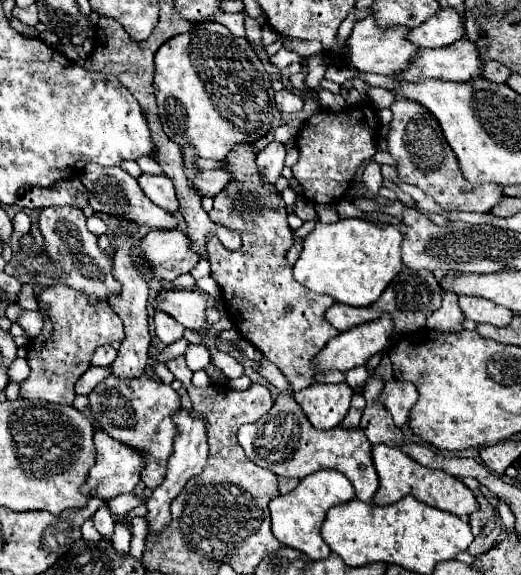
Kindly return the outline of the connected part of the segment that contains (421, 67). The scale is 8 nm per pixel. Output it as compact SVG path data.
M468 37L440 49L422 49L420 57L400 73L404 81L442 79L442 81L470 81L482 75L484 59L476 43Z

